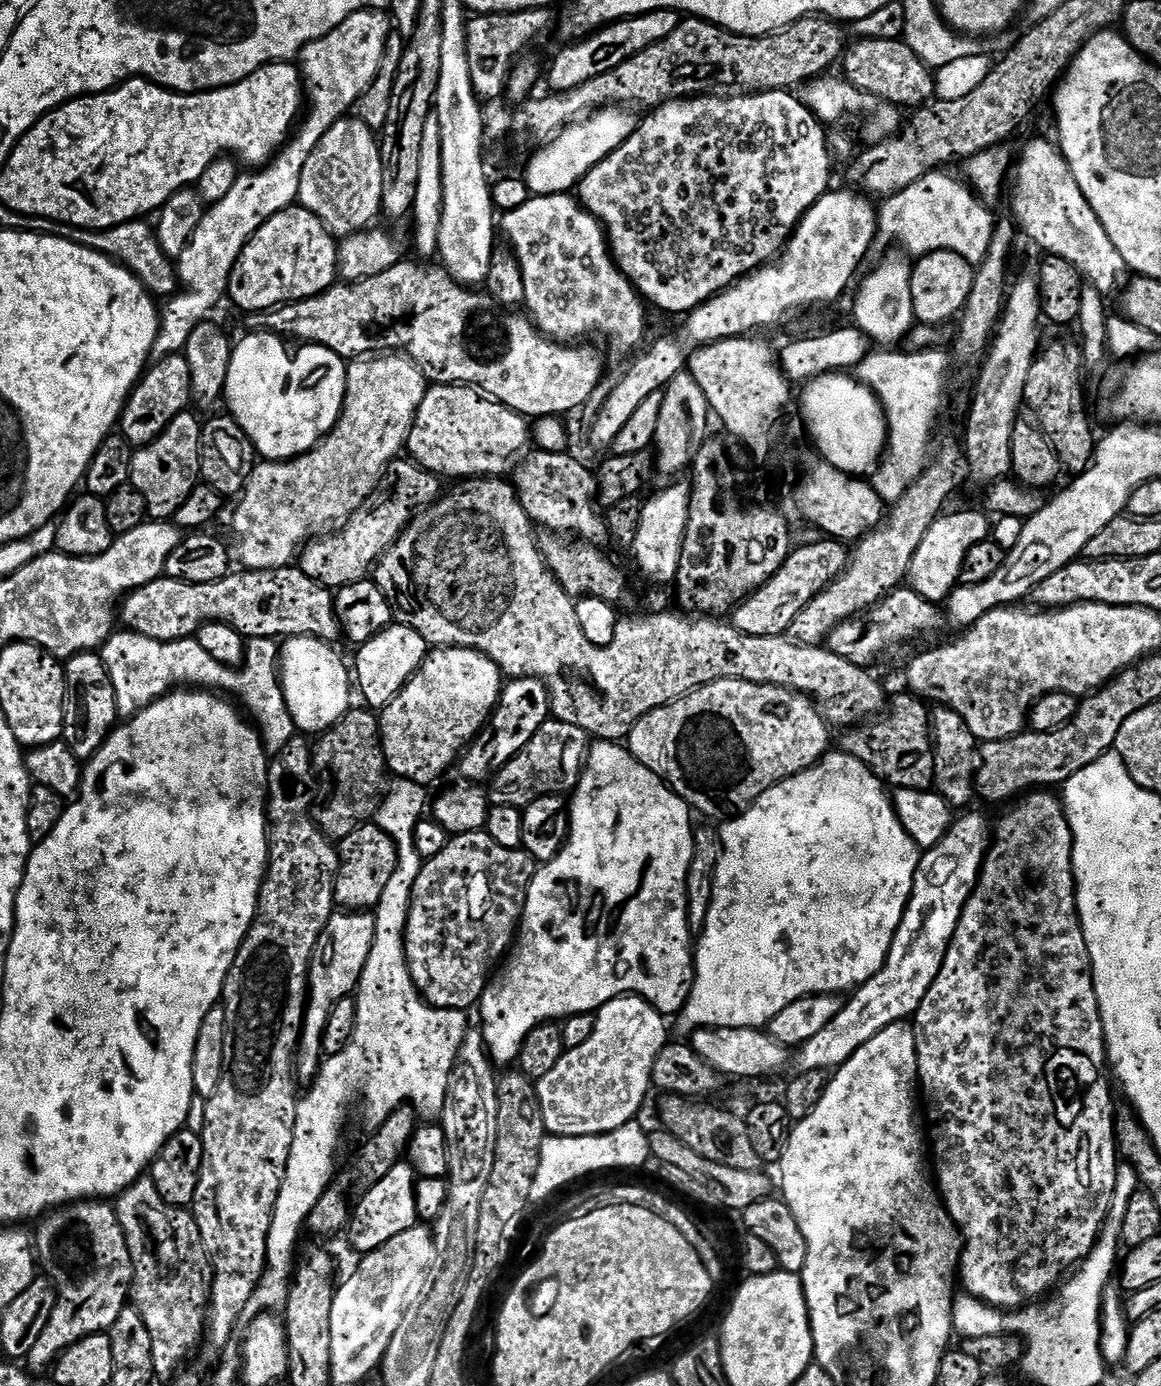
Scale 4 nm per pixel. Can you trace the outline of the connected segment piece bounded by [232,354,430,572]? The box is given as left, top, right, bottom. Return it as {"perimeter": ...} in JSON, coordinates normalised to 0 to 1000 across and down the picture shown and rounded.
{"perimeter":[[[321,255],[316,258],[307,258],[300,263],[300,275],[298,276],[298,287],[296,288],[296,295],[291,302],[291,304],[286,309],[284,314],[279,315],[268,326],[263,329],[257,329],[254,332],[232,332],[220,335],[214,346],[211,348],[208,357],[206,359],[207,364],[203,367],[203,370],[200,372],[200,381],[203,383],[203,387],[207,390],[202,392],[202,401],[207,403],[206,409],[218,413],[234,413],[238,410],[247,410],[258,402],[263,392],[270,388],[278,388],[283,385],[289,385],[296,379],[306,369],[314,365],[314,363],[319,360],[320,356],[324,354],[327,349],[327,345],[331,342],[332,338],[342,331],[349,325],[351,315],[355,314],[355,308],[358,304],[358,300],[362,298],[363,287],[369,286],[370,275],[365,268],[362,266],[359,260],[348,255]]]}

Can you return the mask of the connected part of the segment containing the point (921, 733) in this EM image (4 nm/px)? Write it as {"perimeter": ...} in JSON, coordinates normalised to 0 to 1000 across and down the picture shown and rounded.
{"perimeter":[[[769,501],[763,513],[757,518],[730,526],[724,530],[727,532],[724,532],[722,540],[730,545],[738,545],[754,560],[764,564],[769,569],[799,570],[806,564],[801,511],[792,502],[781,501]]]}

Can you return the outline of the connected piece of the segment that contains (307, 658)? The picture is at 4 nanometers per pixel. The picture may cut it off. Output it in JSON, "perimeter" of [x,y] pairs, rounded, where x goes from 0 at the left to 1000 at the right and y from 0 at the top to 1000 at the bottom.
{"perimeter":[[[250,459],[244,462],[241,469],[241,485],[246,501],[246,509],[250,509],[250,515],[253,518],[256,526],[262,530],[278,530],[287,525],[304,510],[305,491],[301,482],[296,480],[296,476],[289,470],[287,465],[281,462],[270,459]]]}

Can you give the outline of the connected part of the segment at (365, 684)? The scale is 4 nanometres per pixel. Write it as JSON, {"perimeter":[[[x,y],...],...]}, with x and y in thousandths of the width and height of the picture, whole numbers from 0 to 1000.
{"perimeter":[[[339,449],[332,455],[326,456],[319,463],[309,465],[305,479],[305,491],[308,499],[314,501],[313,507],[320,512],[329,512],[350,495],[355,487],[363,481],[370,470],[363,457],[349,450]]]}

